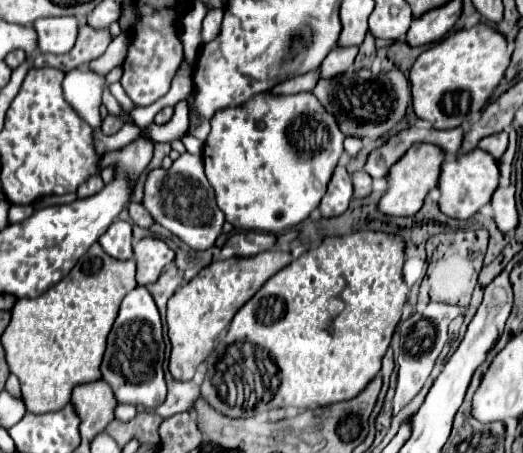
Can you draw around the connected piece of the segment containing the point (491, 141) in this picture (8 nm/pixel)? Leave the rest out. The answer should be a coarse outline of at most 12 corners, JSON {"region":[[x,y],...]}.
{"region":[[505,132],[487,136],[479,148],[499,160],[507,148]]}

